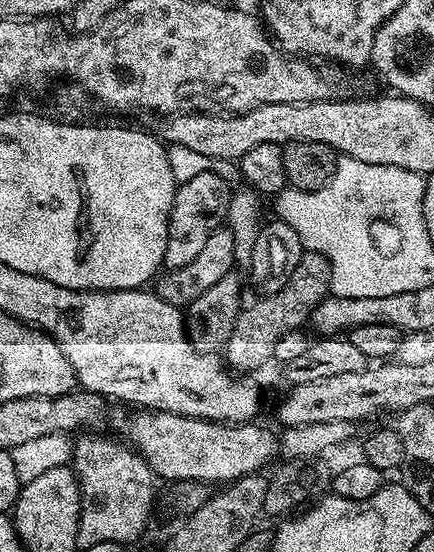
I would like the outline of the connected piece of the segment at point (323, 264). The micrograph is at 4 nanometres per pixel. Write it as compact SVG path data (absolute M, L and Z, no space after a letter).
M306 253L298 261L298 265L294 265L294 273L286 281L286 285L282 285L282 289L278 289L272 295L264 295L260 297L257 303L252 303L241 310L238 321L234 325L234 333L230 333L226 344L226 363L233 372L248 373L244 371L256 371L264 362L271 360L275 353L275 345L282 337L285 337L291 331L301 330L311 320L312 311L319 305L330 291L330 264L322 255L315 253Z

